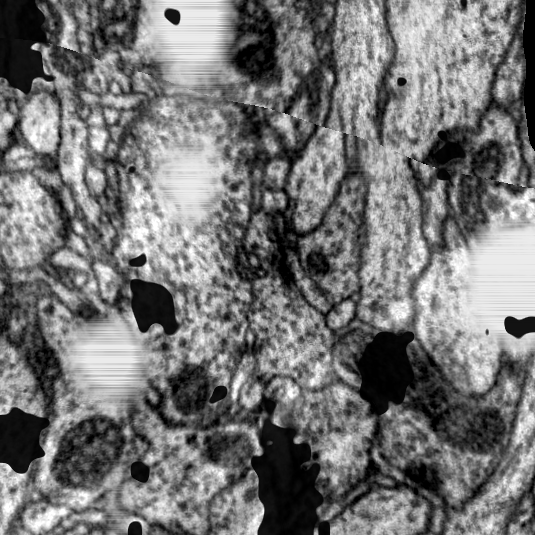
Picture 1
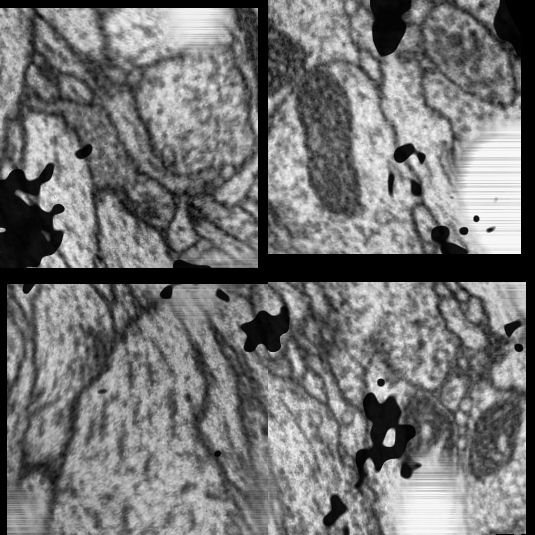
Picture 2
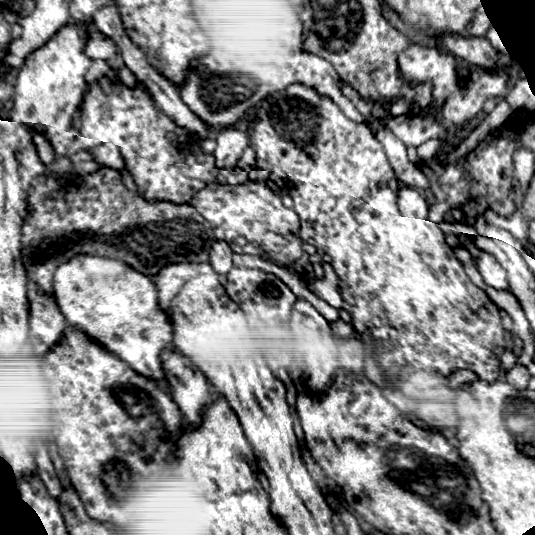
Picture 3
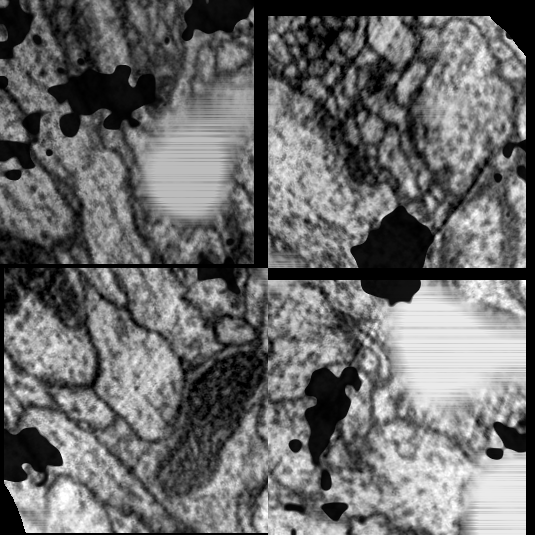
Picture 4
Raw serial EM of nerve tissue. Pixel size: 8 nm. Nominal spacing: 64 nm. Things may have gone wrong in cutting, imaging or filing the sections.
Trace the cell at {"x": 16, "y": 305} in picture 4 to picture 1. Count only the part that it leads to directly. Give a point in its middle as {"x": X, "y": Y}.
{"x": 499, "y": 198}

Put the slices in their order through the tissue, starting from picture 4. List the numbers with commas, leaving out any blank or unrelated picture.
4, 1, 3, 2

